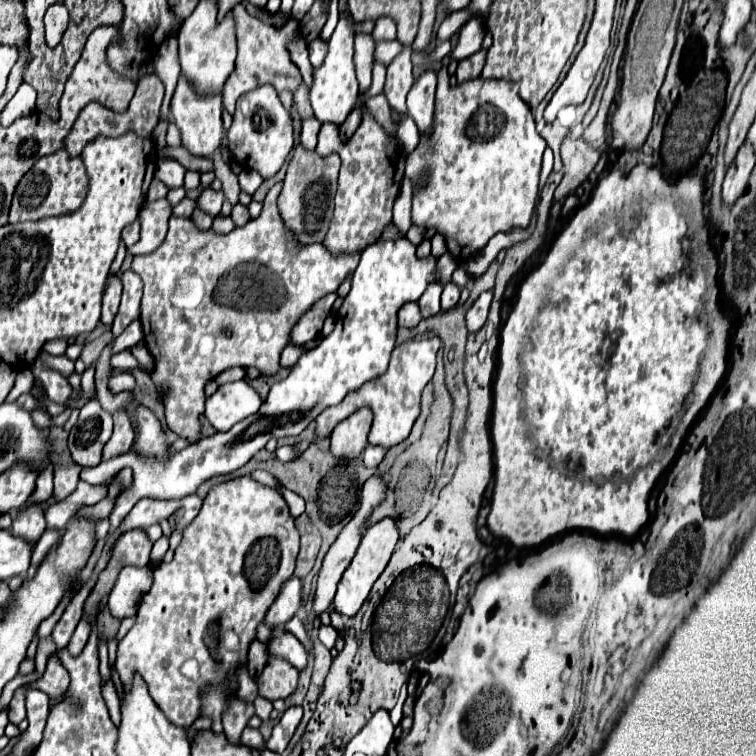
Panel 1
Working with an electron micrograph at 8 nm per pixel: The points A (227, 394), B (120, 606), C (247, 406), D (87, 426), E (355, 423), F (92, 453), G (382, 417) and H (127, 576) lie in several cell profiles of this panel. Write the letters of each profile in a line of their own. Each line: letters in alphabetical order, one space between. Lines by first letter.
A C
B H
D F
E
G

